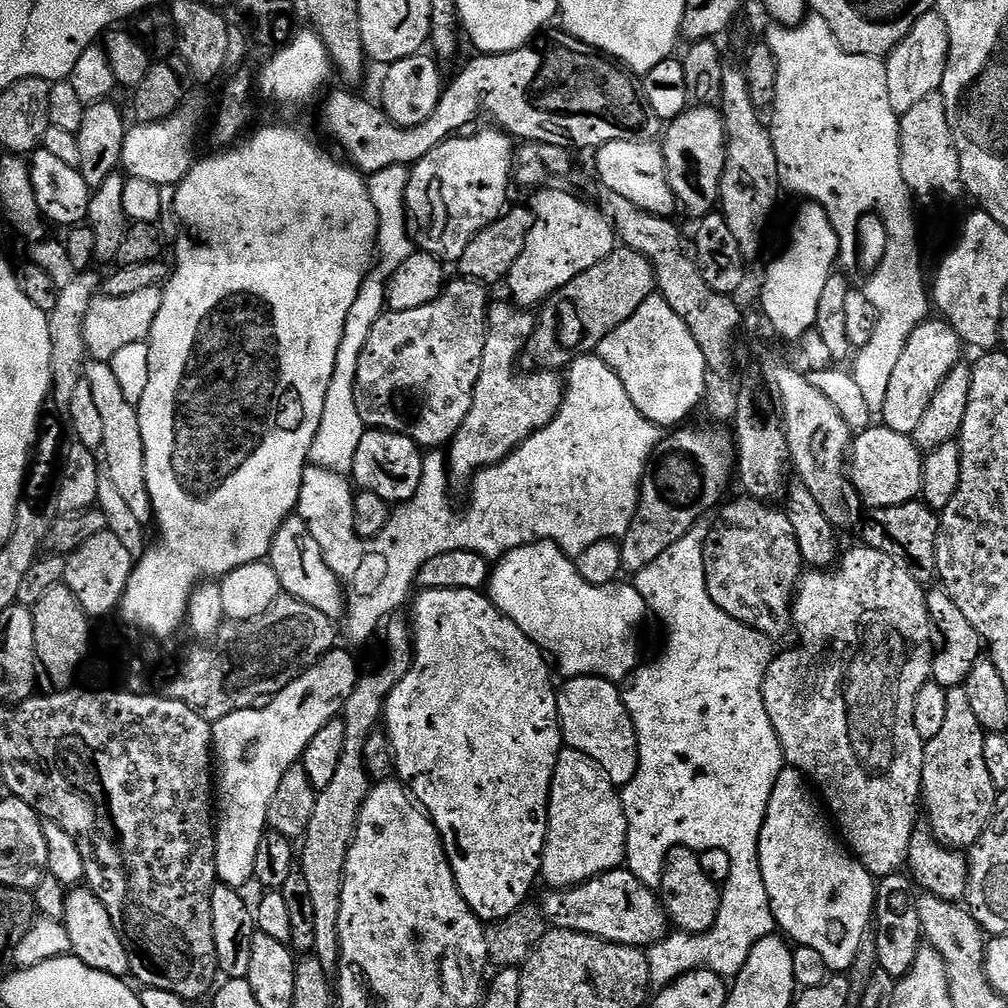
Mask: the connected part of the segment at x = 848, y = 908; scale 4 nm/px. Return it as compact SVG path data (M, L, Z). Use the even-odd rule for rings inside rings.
M784 767L778 774L778 782L770 794L770 806L766 810L766 818L762 826L762 834L759 838L759 865L762 866L763 882L766 883L767 897L770 898L771 912L775 916L777 927L783 930L794 940L799 947L814 949L821 955L822 960L826 962L829 971L846 972L854 962L856 951L860 944L861 935L864 930L870 927L874 918L876 905L876 880L862 866L860 860L851 853L851 851L839 840L839 837L832 829L831 823L825 816L823 807L818 803L809 781L796 768Z

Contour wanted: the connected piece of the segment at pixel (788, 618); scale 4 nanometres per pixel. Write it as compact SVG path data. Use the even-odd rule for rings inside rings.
M741 495L741 500L732 500L719 509L720 517L716 525L708 528L708 538L704 541L706 586L710 598L730 618L758 630L763 636L789 635L792 628L792 602L796 585L800 583L804 559L798 550L798 538L794 538L794 526L790 526L787 511L774 508L771 503Z

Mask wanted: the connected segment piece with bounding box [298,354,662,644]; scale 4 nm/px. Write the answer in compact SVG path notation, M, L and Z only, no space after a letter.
M589 354L577 356L568 365L564 401L554 419L522 446L515 448L501 464L482 468L476 473L470 484L472 497L464 513L452 509L452 500L448 497L450 478L445 461L439 451L432 450L425 455L422 482L418 482L414 498L389 515L387 526L374 539L361 540L354 530L354 492L351 487L344 488L345 477L325 468L305 467L298 515L321 547L326 565L334 570L347 589L343 635L345 632L356 644L366 643L376 631L377 635L385 621L399 613L396 611L404 603L404 607L409 603L408 591L414 588L416 575L426 562L430 562L430 558L438 558L438 554L450 554L450 550L464 548L467 552L482 554L489 562L496 562L519 547L550 540L567 556L575 558L590 550L594 542L619 541L626 530L630 530L630 522L634 522L640 501L640 483L648 460L661 439L661 429L647 420L634 402L630 402L630 394L626 394L626 386L622 386L618 374L610 370L599 355Z

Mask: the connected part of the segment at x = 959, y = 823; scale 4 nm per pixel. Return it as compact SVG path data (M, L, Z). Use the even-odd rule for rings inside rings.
M963 686L949 688L946 719L938 734L924 746L922 762L922 808L928 811L927 823L940 844L957 850L971 849L986 830L996 810L998 790L990 782L982 754L985 730L973 714Z

